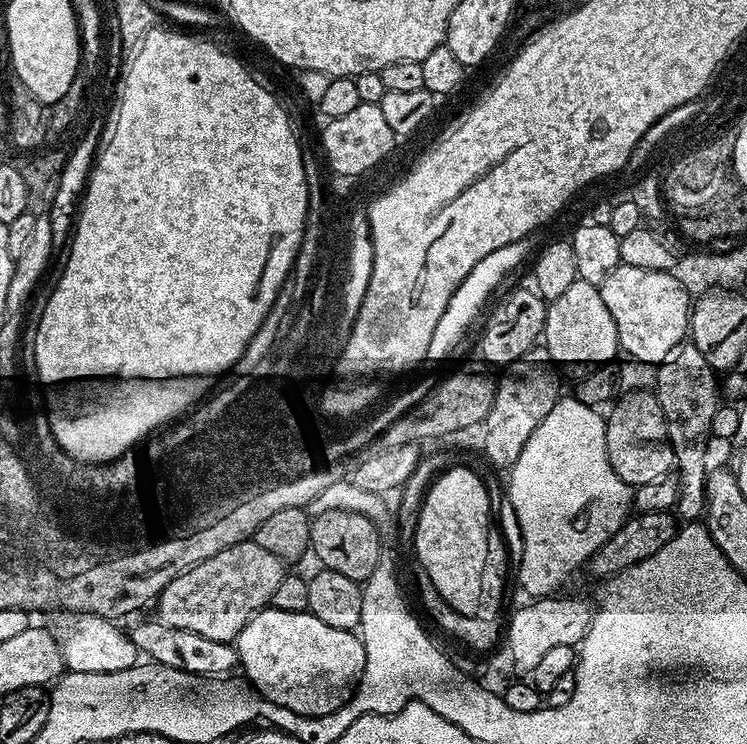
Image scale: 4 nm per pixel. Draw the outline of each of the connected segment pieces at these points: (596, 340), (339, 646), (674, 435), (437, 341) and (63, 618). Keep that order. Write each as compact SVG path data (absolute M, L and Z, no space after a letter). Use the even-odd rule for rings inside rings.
M577 278L574 286L569 286L562 295L548 304L542 344L548 349L549 359L556 366L565 364L568 368L584 370L589 366L611 364L617 359L616 352L621 351L618 330L614 326L614 318L610 318L610 310L606 310L606 302L602 302L602 294L597 285Z
M261 608L234 641L239 667L261 696L299 716L337 712L360 683L366 666L364 642L355 631L334 630L312 612Z
M691 342L685 343L675 354L668 357L655 369L654 391L662 406L662 414L668 423L668 440L676 456L676 506L675 511L693 512L693 517L705 515L708 507L708 442L710 443L711 423L718 407L718 376L702 358L702 354Z
M537 233L526 235L521 240L515 240L506 246L499 247L491 254L486 254L481 262L470 270L470 274L459 284L458 290L454 292L454 296L447 303L446 310L443 311L441 318L438 320L437 326L434 328L434 335L430 340L430 347L427 350L425 359L431 363L444 359L452 349L454 349L466 330L469 328L476 314L481 310L490 294L499 286L500 282L516 267L522 260L528 256L531 257L541 245Z
M57 611L50 623L50 631L60 643L64 666L68 672L86 674L114 674L118 670L130 670L141 663L142 654L134 646L131 635L119 627L119 623L85 612Z

